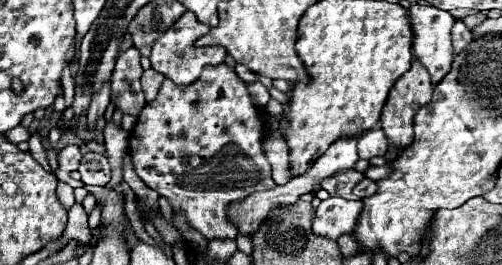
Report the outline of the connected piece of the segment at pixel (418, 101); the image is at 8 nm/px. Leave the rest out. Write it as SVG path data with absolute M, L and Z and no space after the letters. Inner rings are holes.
M415 60L411 70L403 74L391 88L381 112L381 128L395 146L407 148L413 142L413 130L403 126L413 124L415 110L427 104L431 100L431 94L431 78L427 70Z

